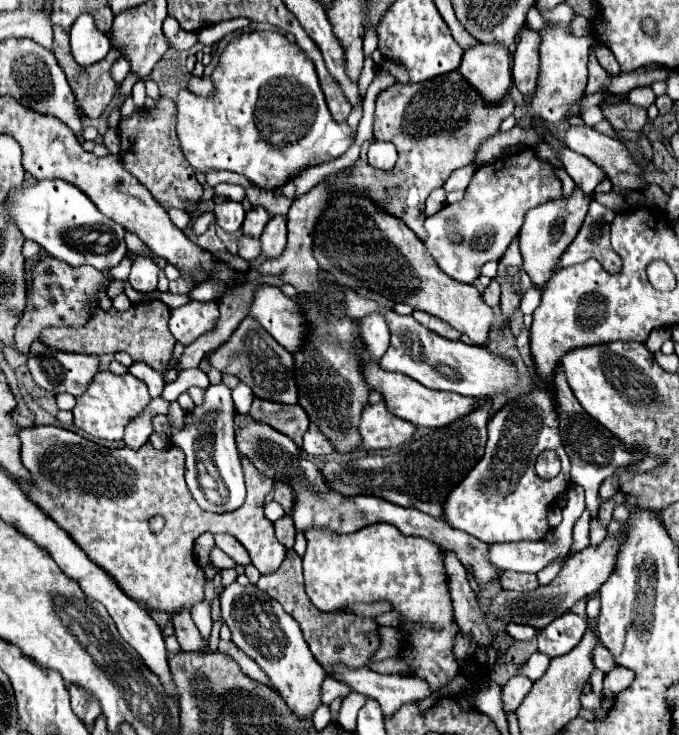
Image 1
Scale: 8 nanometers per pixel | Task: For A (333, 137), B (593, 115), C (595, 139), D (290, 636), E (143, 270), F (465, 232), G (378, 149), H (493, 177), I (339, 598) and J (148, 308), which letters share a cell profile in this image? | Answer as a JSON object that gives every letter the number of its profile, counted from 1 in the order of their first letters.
{"A":1,"B":2,"C":3,"D":4,"E":5,"F":6,"G":7,"H":6,"I":8,"J":9}

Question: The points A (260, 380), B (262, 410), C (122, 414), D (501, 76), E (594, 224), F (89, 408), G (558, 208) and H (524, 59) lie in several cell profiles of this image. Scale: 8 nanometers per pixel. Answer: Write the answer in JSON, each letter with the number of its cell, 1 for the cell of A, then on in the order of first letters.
{"A":1,"B":2,"C":3,"D":4,"E":5,"F":3,"G":6,"H":7}

